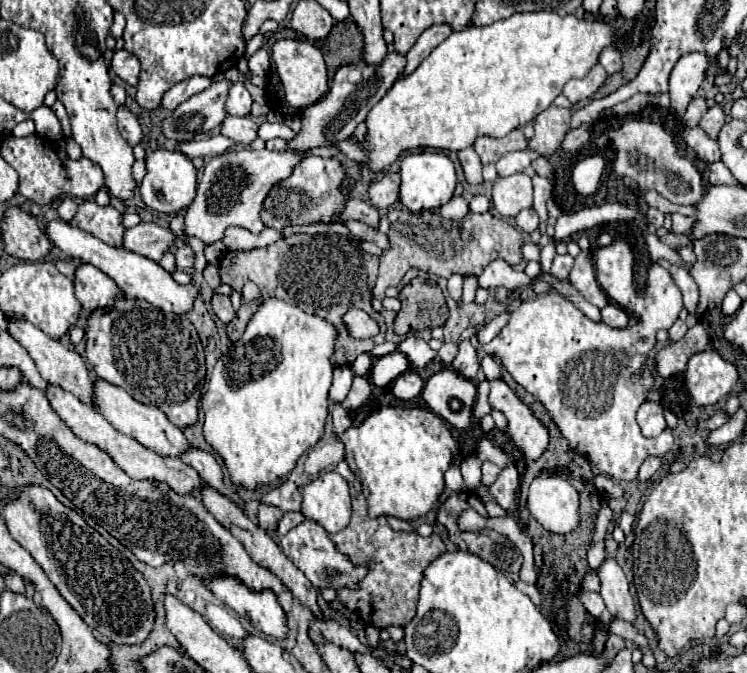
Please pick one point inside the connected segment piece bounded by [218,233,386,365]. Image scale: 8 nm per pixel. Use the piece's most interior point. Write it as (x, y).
(323, 274)

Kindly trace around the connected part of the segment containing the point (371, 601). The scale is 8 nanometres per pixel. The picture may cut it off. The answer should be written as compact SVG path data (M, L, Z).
M340 461L336 465L336 473L340 473L348 481L356 511L352 511L350 525L342 529L340 533L330 535L330 539L336 543L338 551L346 553L352 559L352 563L366 563L368 559L374 561L372 571L368 573L364 583L360 583L360 591L338 591L340 603L354 609L368 625L374 625L380 629L388 625L404 627L416 615L418 591L424 579L424 569L434 559L438 559L446 551L446 547L436 533L430 537L422 537L418 533L398 533L388 525L386 517L370 519L366 499L360 489L360 481L350 471L346 461Z

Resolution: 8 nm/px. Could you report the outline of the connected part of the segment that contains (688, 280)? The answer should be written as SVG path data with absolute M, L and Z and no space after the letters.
M658 259L656 263L662 265L662 267L668 267L668 269L672 271L672 275L674 275L674 279L676 279L676 283L678 283L682 295L684 295L684 307L688 309L690 315L696 315L696 313L698 313L698 303L700 303L700 291L698 291L696 281L694 281L684 269L674 267L674 265L672 265L670 261L666 261L666 259Z

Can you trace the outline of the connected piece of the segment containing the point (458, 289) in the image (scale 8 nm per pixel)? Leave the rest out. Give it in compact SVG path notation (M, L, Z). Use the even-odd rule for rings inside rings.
M452 275L448 279L448 293L454 301L460 301L460 295L462 295L462 277L460 275Z

